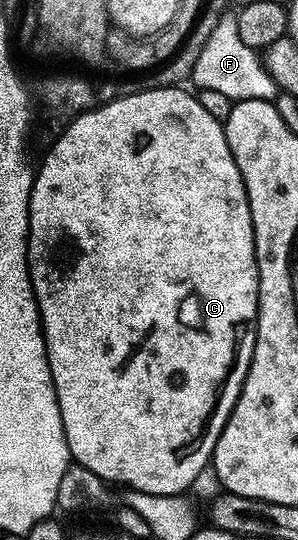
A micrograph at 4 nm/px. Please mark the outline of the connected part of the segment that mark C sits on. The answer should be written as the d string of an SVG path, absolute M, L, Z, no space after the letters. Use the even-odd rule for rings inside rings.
M177 86L120 94L115 100L69 120L35 169L28 207L28 273L40 308L40 323L44 325L50 374L71 459L109 485L125 484L128 490L164 496L187 493L200 471L209 467L214 446L244 386L252 361L258 302L254 226L242 174L234 162L234 154L230 154L223 123L214 119L193 93L191 96L184 90Z

